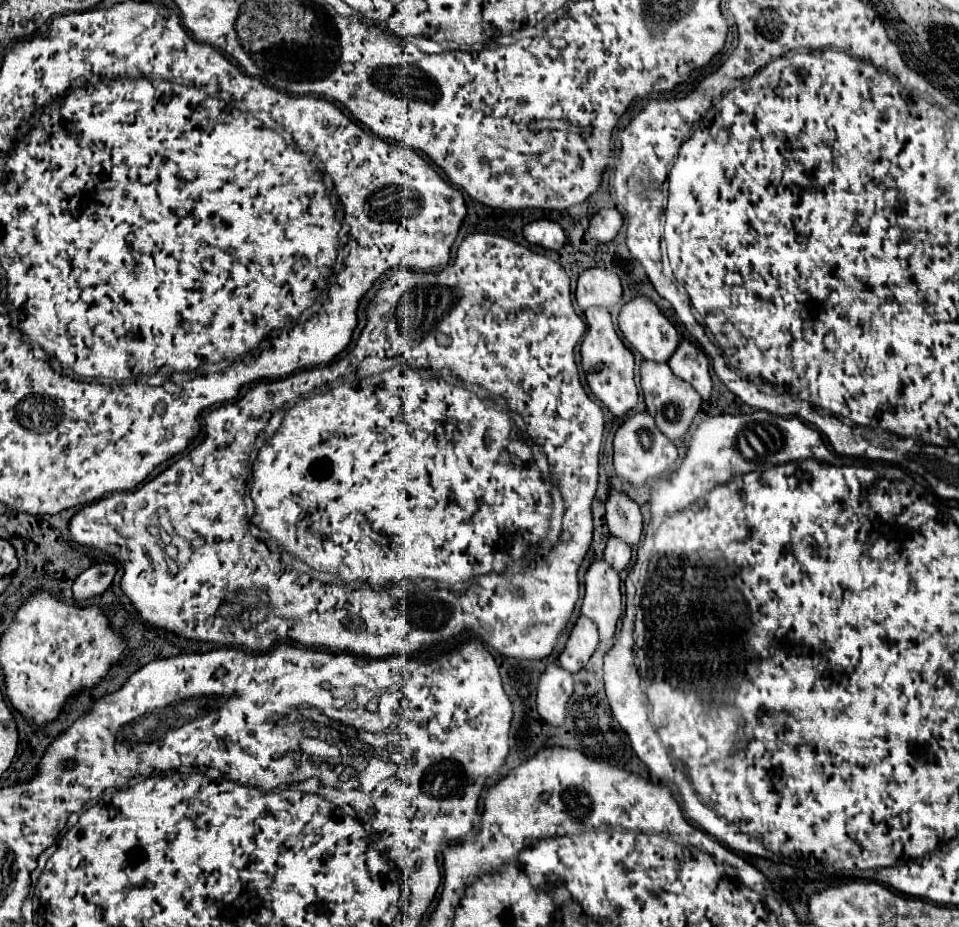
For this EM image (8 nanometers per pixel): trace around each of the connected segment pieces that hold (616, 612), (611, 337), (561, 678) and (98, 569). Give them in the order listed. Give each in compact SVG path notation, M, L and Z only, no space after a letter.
M595 561L585 575L581 613L597 625L601 641L613 639L617 621L621 617L621 607L617 571L613 571L605 561Z
M591 307L585 311L585 319L587 319L587 333L581 343L581 363L587 373L587 385L591 393L599 401L603 401L603 405L607 405L607 409L615 417L625 417L629 411L635 409L639 399L639 391L635 383L633 353L623 345L621 337L617 335L607 309Z
M549 665L543 673L537 689L537 711L539 715L555 725L561 727L565 723L567 701L573 695L573 677L559 665Z
M113 563L91 565L87 571L83 571L75 579L75 583L73 583L73 599L75 601L87 601L91 597L101 595L103 591L109 589L115 571L117 569L115 569Z

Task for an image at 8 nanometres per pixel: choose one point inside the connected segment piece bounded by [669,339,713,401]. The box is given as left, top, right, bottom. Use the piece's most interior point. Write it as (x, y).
(689, 363)

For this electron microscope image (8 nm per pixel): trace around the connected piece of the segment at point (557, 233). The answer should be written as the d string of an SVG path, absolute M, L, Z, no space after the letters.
M549 219L527 223L523 227L523 235L531 245L541 245L543 249L559 249L565 243L565 233L561 225Z

